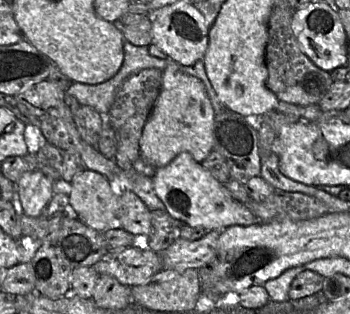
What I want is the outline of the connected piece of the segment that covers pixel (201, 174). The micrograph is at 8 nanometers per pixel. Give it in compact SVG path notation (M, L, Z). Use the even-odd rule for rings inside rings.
M188 152L178 154L169 164L156 169L152 182L168 214L190 227L202 227L209 232L221 231L233 225L248 226L257 223L256 217L246 205L236 201L224 185Z

